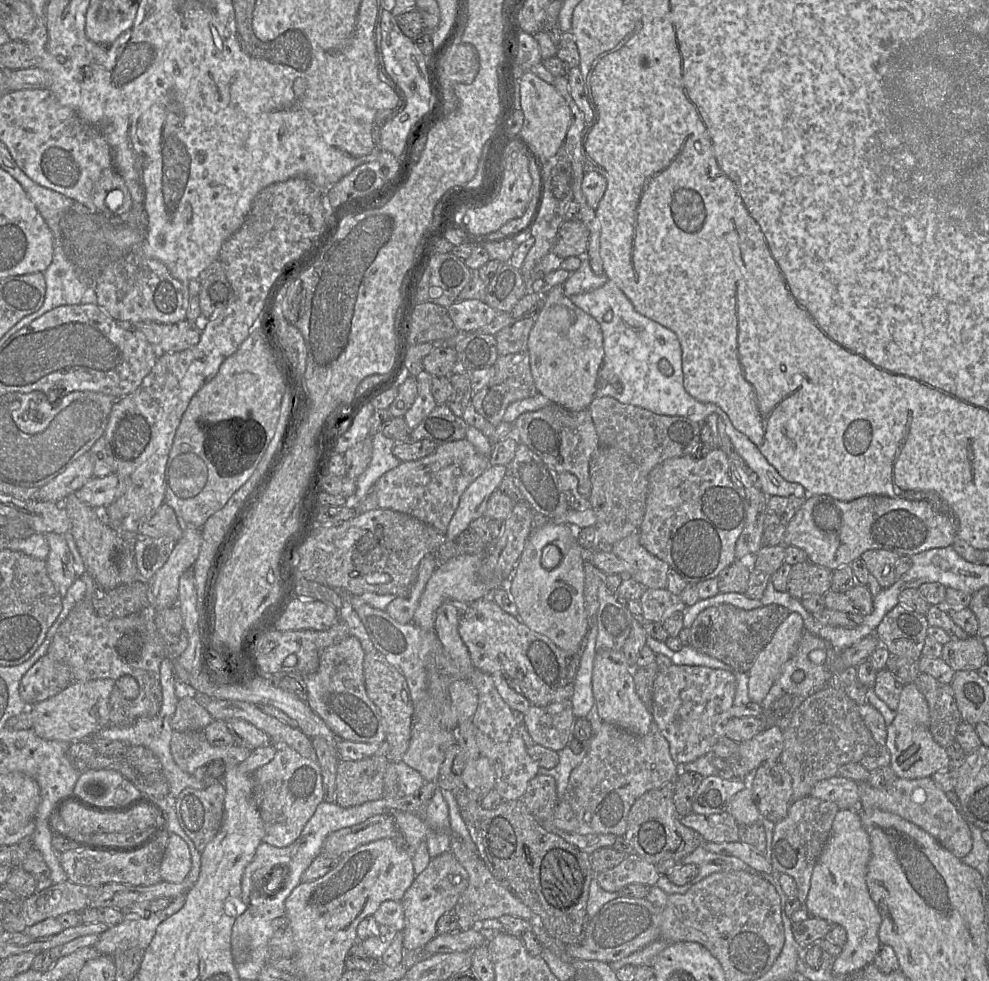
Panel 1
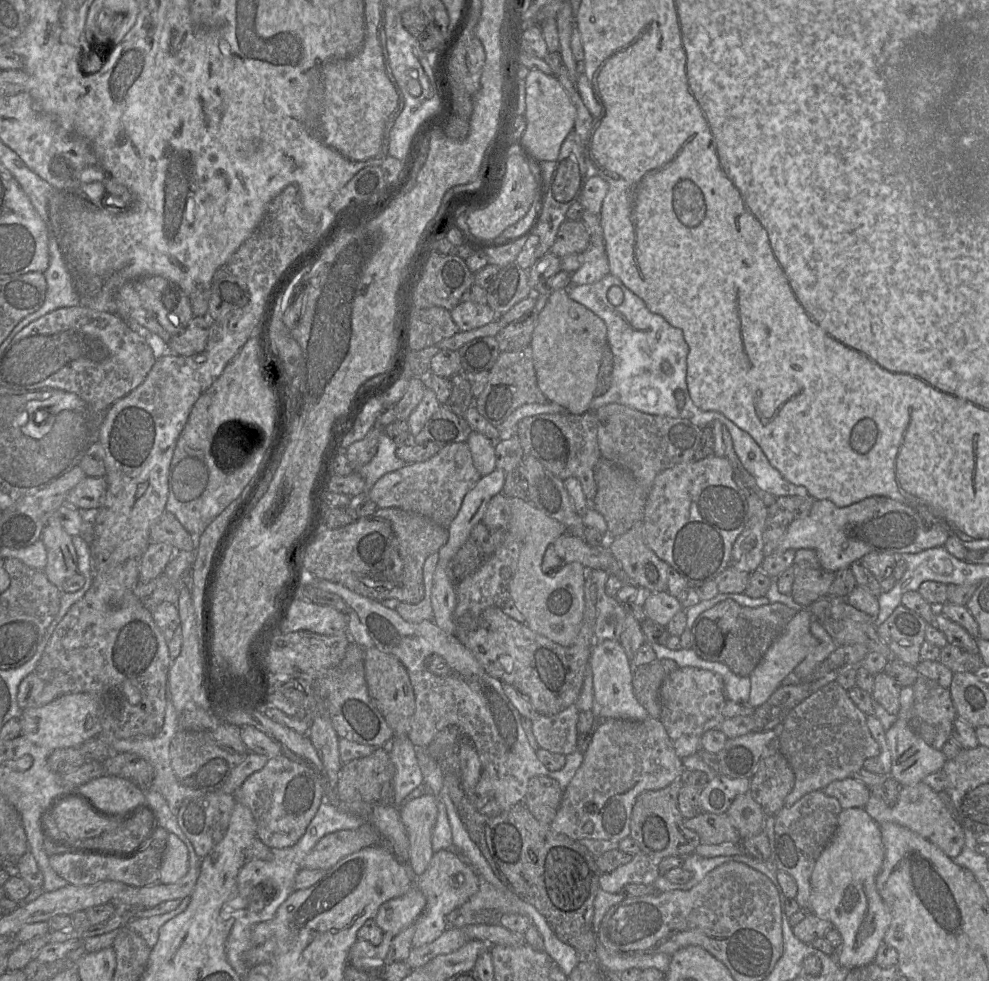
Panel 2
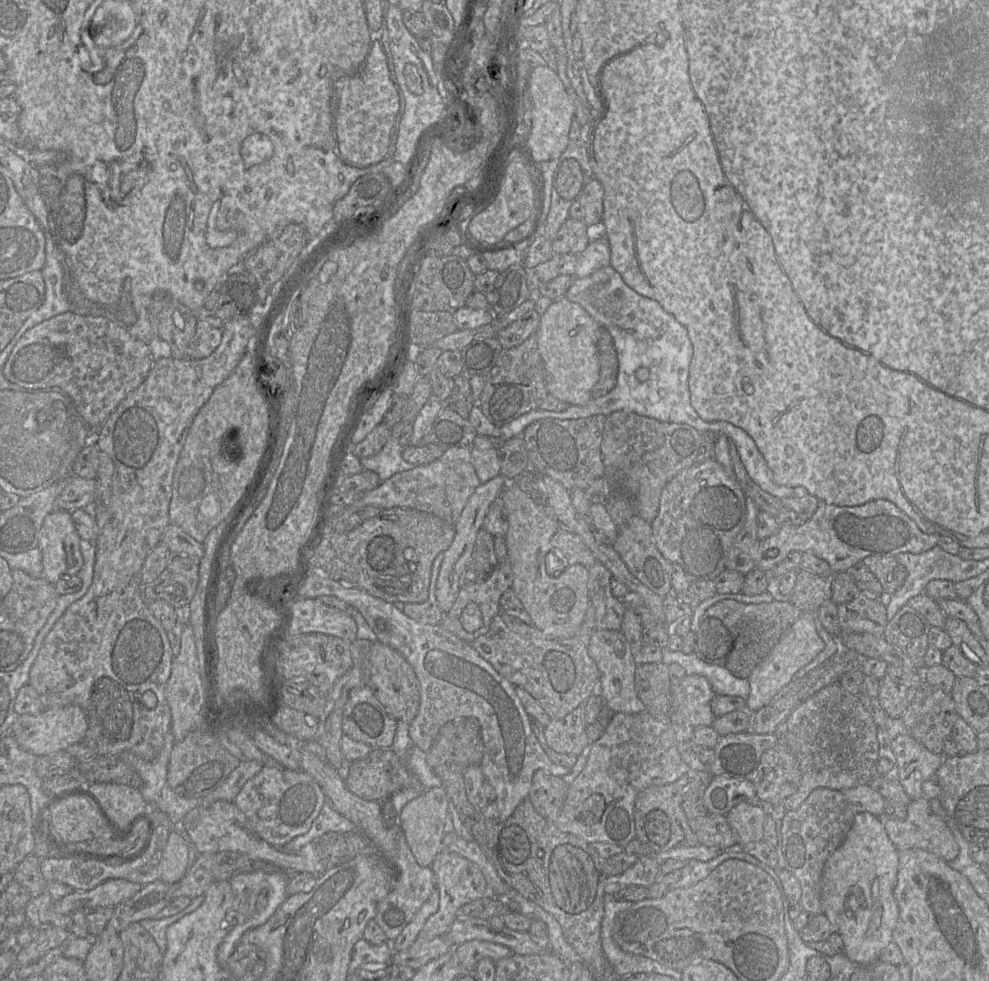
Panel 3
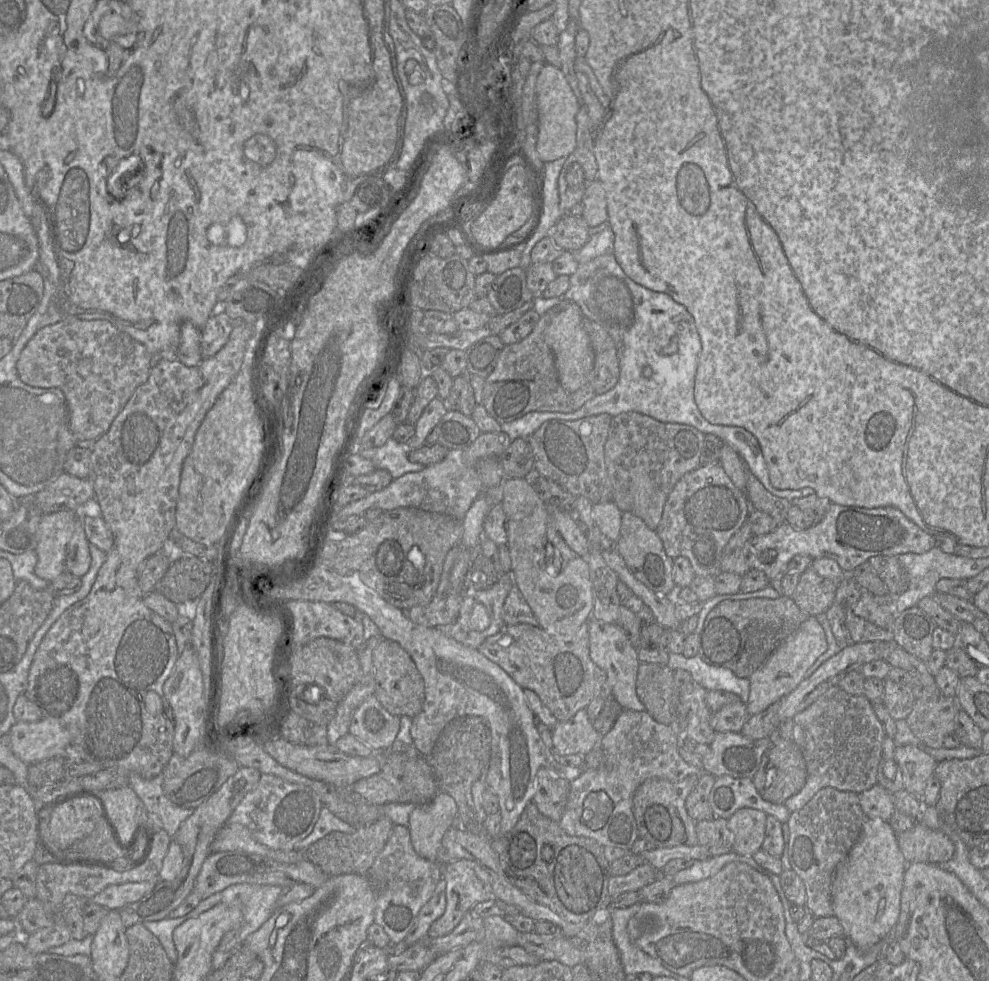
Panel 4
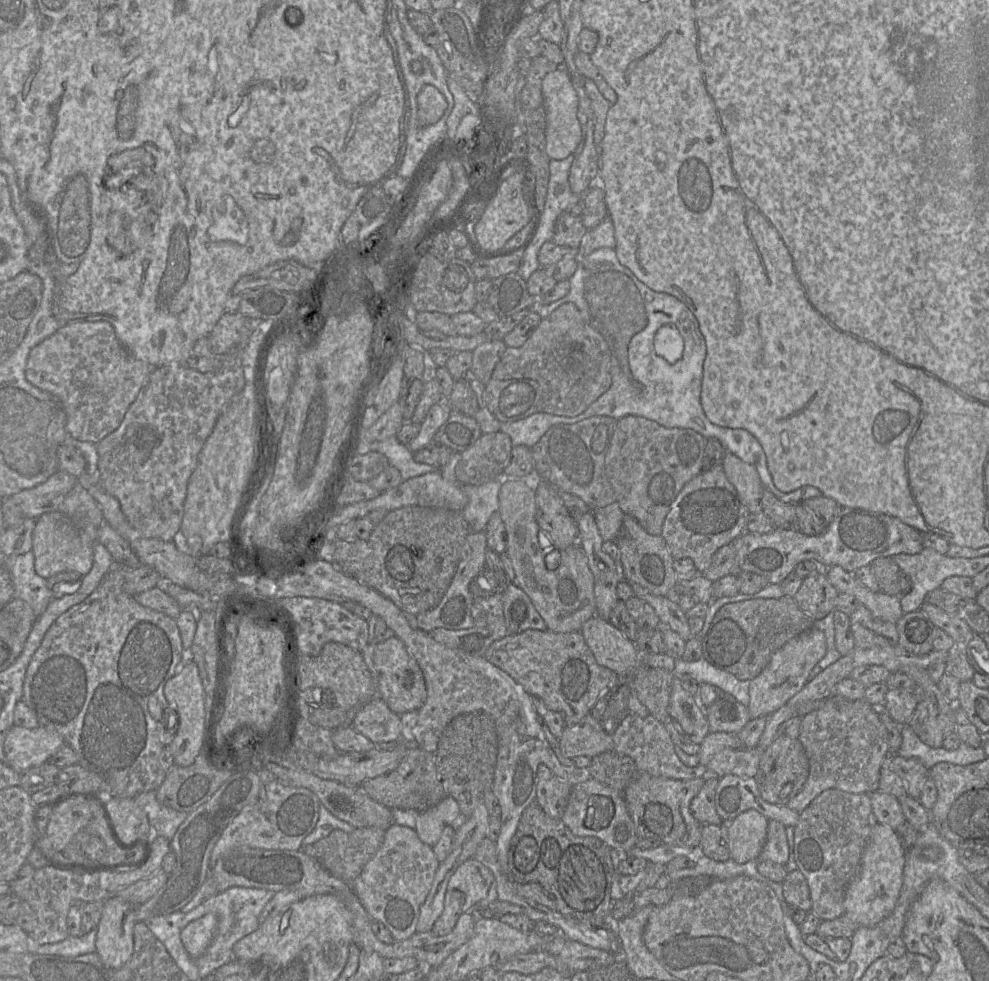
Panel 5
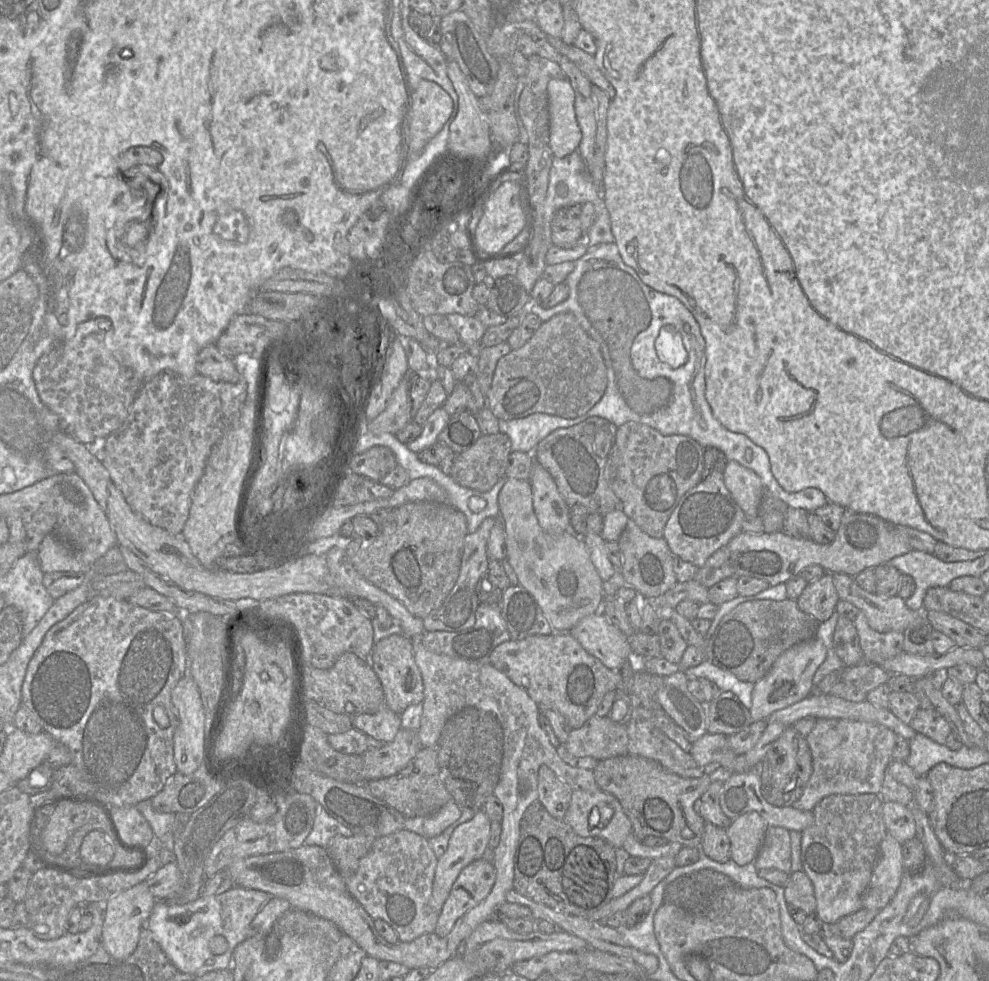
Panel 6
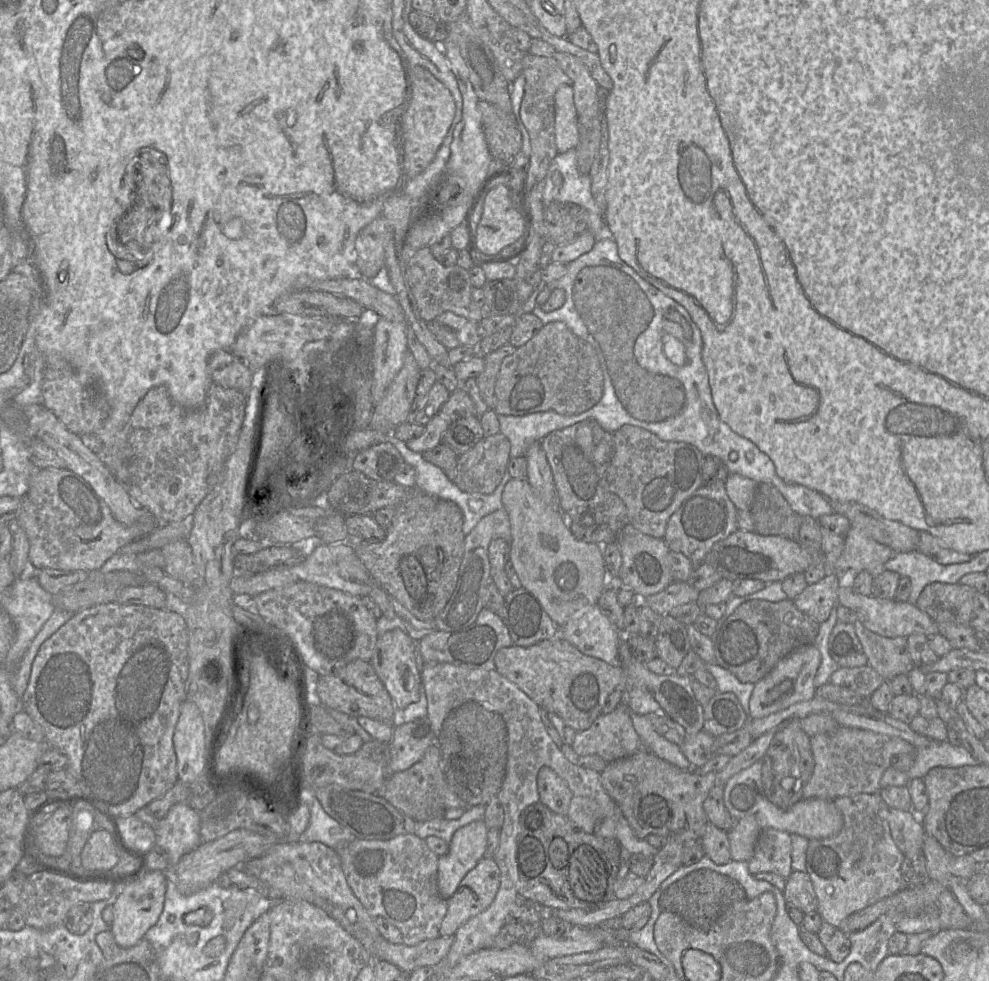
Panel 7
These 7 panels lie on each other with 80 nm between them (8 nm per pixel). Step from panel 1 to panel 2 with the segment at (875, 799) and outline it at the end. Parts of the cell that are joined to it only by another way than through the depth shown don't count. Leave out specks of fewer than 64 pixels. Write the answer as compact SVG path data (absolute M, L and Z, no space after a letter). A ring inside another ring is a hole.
M920 781L901 786L897 803L888 806L880 797L870 796L864 810L878 823L891 822L910 829L940 848L951 859L957 857L965 844L964 828L956 821L937 792Z

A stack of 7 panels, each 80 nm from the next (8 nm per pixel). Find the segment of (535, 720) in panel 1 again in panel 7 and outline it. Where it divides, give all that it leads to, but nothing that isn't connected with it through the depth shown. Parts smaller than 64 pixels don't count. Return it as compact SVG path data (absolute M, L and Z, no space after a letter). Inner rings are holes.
M625 703L609 714L601 714L588 729L577 732L571 747L580 756L597 755L607 763L644 748Z

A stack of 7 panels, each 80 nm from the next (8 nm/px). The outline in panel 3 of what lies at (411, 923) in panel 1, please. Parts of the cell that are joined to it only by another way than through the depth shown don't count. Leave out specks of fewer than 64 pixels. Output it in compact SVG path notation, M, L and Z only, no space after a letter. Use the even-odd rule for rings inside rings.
M440 850L431 868L436 879L436 889L440 894L439 908L435 914L427 919L418 934L417 940L429 941L436 937L445 936L456 920L459 908L489 894L487 883L481 870L474 863L457 854Z

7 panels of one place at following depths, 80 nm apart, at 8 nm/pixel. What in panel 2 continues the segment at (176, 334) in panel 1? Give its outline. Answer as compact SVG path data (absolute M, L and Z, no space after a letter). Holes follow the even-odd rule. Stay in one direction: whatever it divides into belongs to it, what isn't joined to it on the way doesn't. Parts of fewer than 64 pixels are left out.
M206 313L204 316L193 317L186 329L170 338L167 342L170 353L191 356L202 352L207 344L209 329L216 321Z

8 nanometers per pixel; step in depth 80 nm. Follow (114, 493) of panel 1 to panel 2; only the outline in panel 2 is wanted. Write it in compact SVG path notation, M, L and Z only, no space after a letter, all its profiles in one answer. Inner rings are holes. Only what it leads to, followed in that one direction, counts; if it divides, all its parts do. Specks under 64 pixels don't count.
M85 477L68 493L65 504L79 510L97 510L107 490L105 477Z

